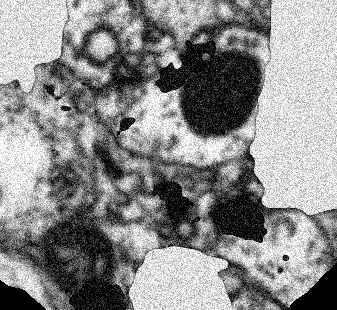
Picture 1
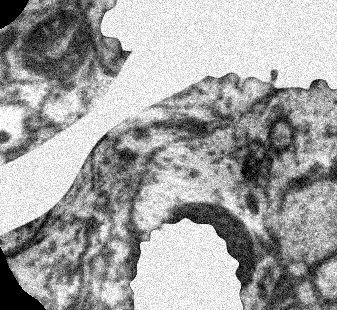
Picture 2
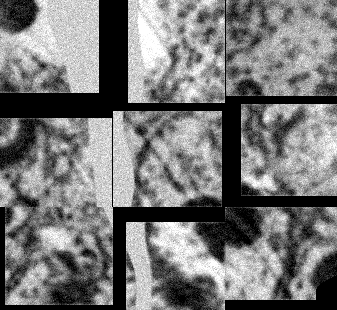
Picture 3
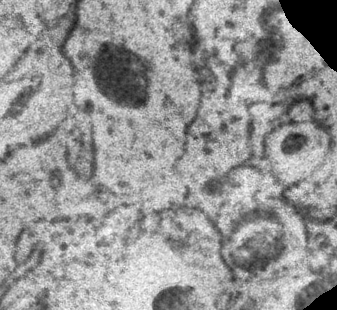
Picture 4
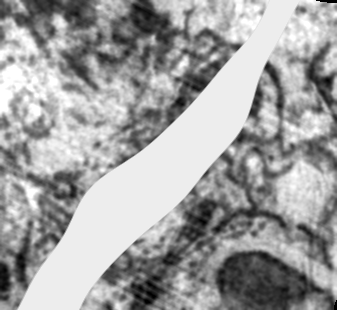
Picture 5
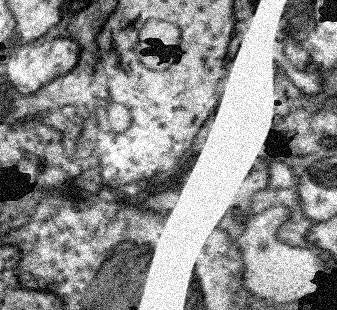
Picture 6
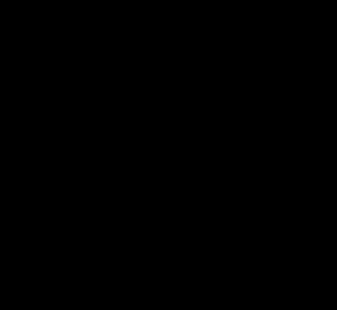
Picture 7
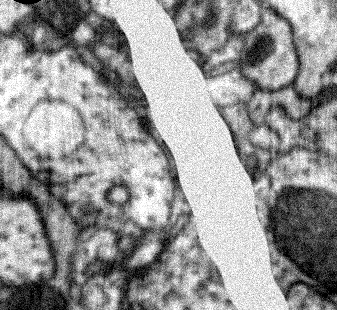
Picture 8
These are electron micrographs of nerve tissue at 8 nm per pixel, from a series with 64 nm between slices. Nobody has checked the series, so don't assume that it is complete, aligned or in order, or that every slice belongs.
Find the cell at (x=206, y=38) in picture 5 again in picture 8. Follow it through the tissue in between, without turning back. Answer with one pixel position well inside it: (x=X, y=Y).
(x=246, y=15)

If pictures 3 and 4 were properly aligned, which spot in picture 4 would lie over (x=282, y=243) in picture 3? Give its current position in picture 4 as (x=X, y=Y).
(x=77, y=24)

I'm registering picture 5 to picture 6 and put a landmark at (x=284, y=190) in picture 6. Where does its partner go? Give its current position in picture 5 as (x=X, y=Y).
(x=235, y=152)

